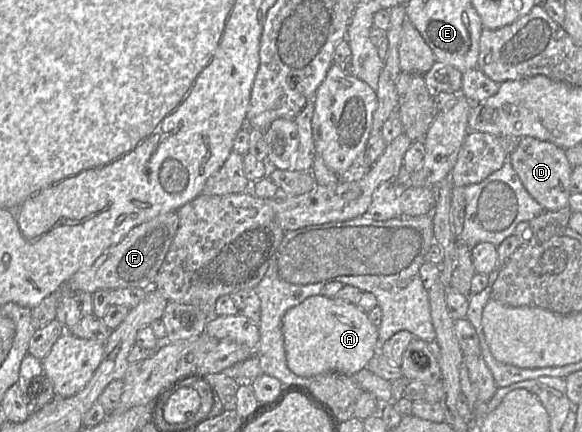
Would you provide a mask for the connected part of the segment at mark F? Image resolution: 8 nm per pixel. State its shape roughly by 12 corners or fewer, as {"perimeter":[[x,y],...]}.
{"perimeter":[[169,211],[132,228],[66,283],[153,287],[179,226]]}

